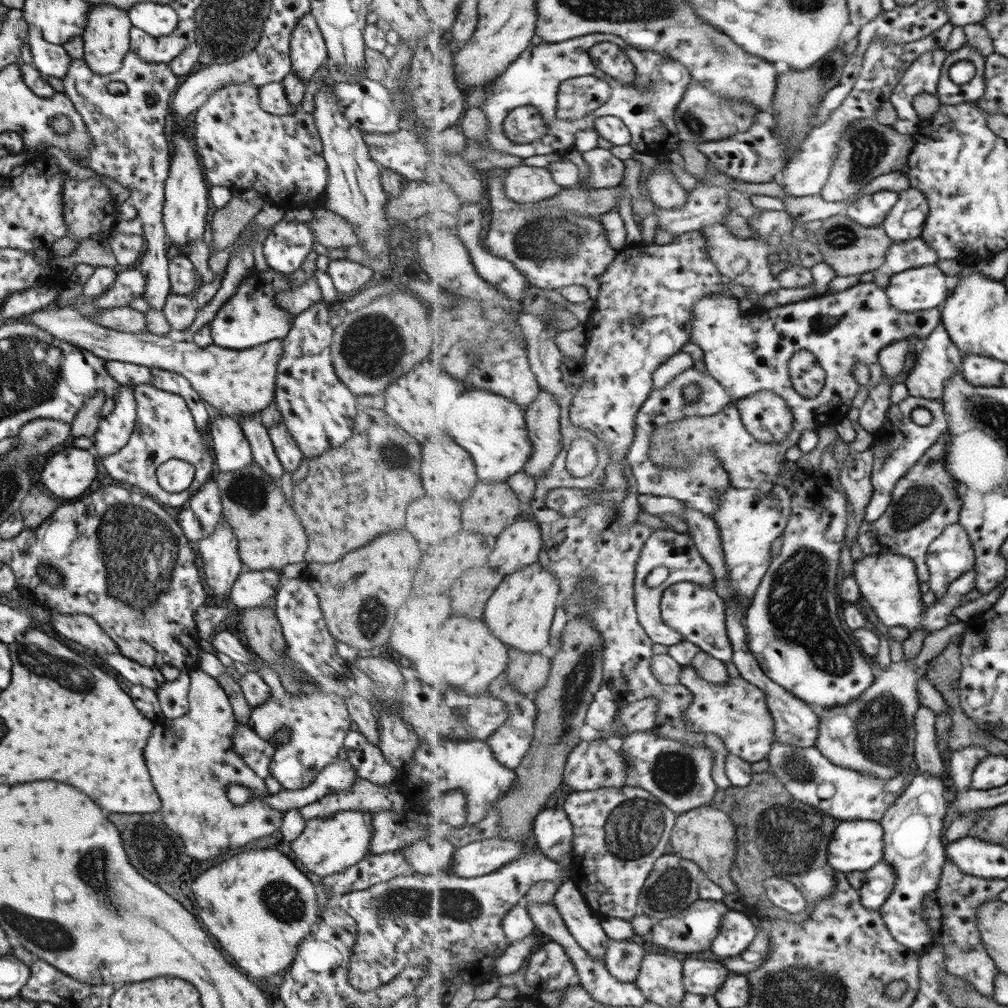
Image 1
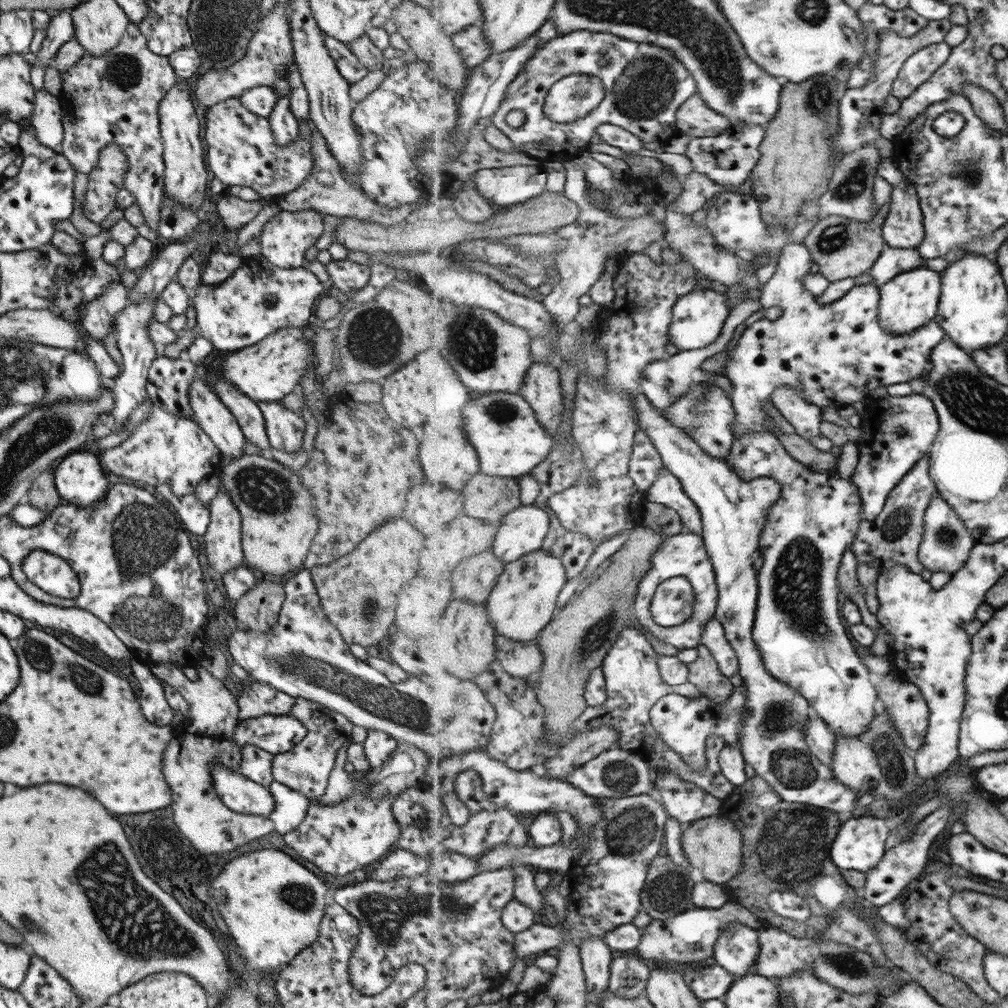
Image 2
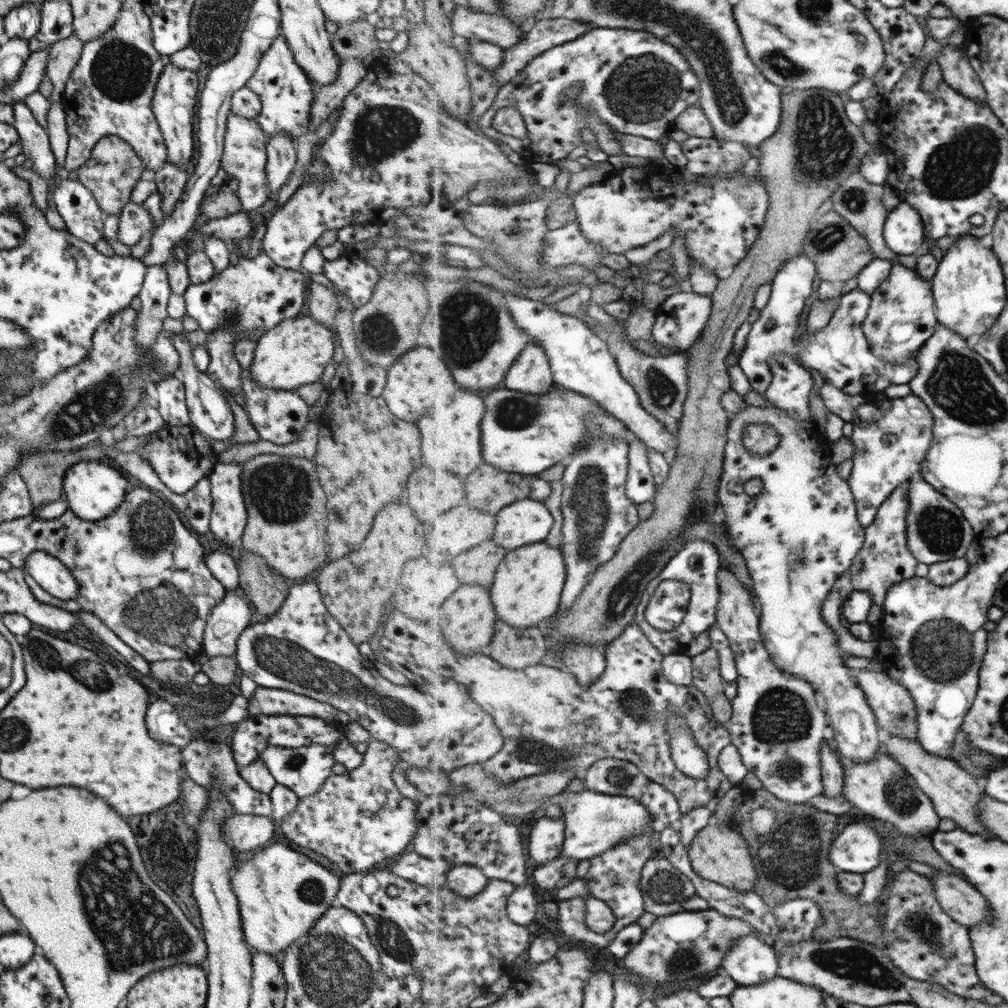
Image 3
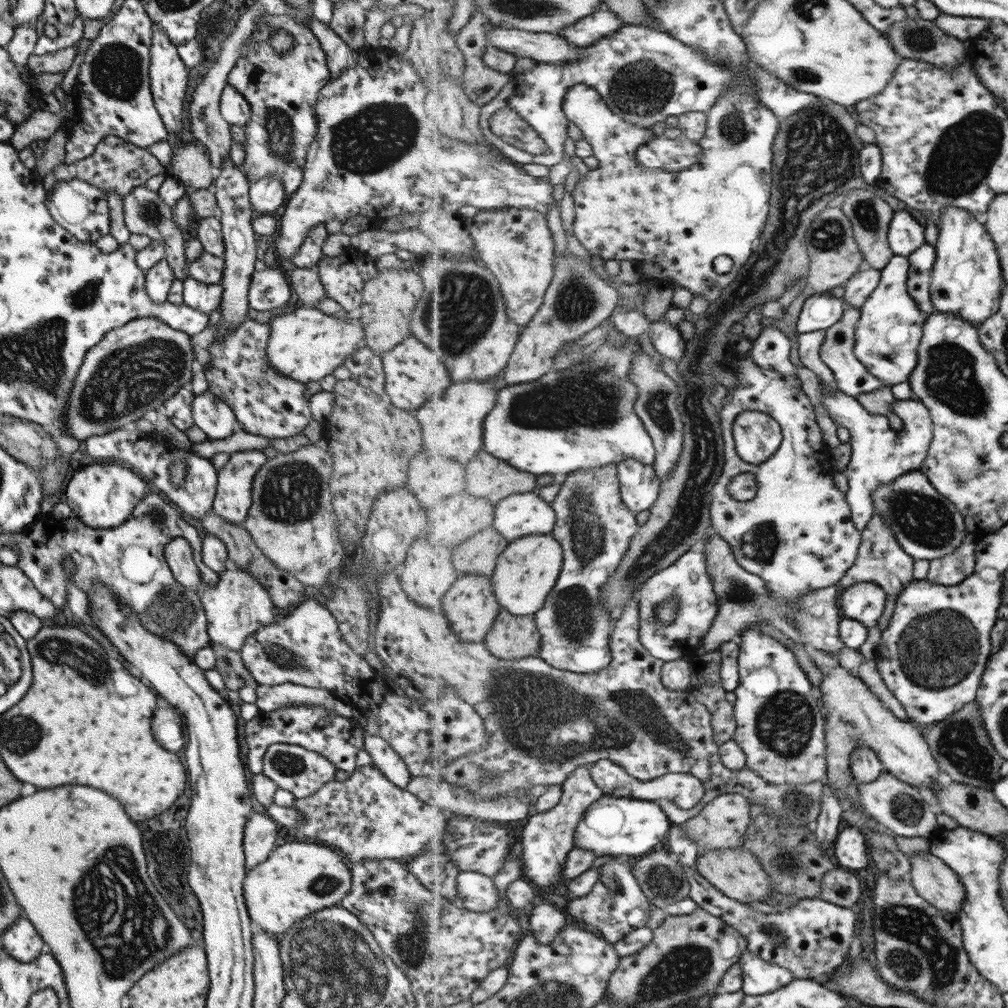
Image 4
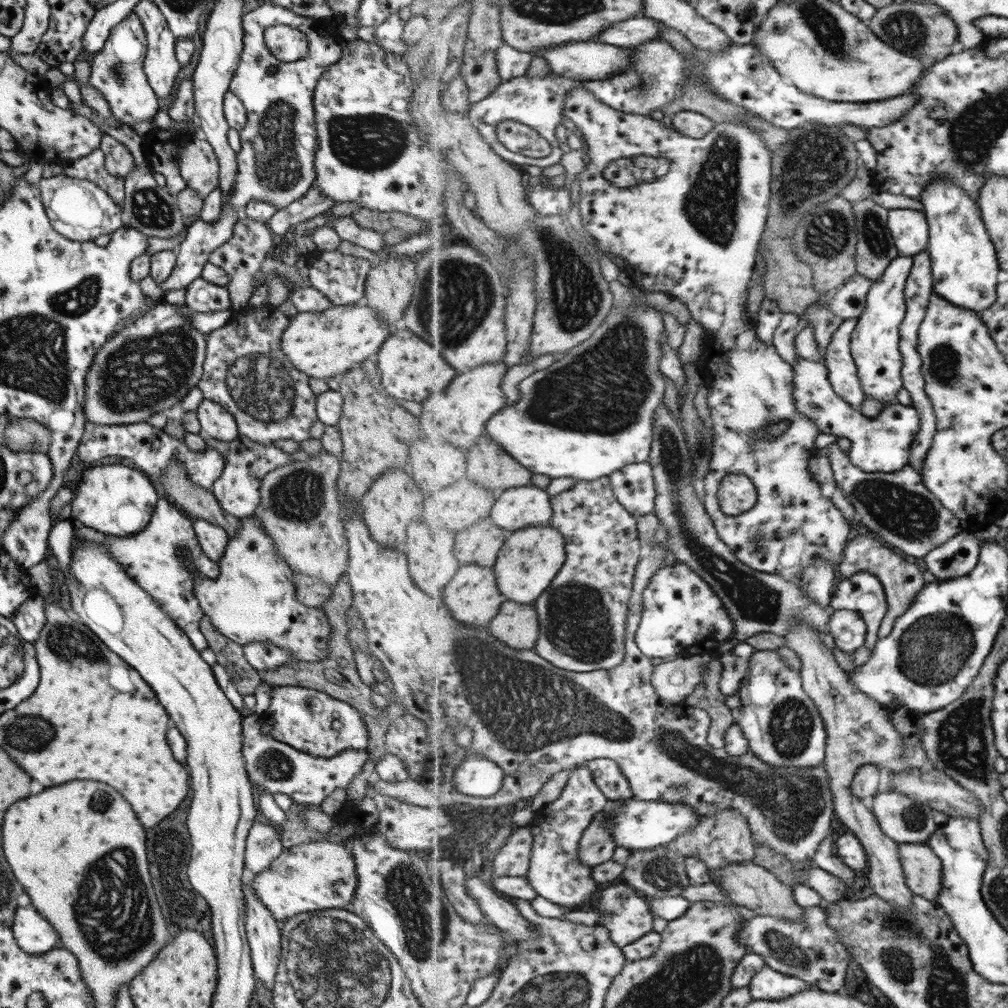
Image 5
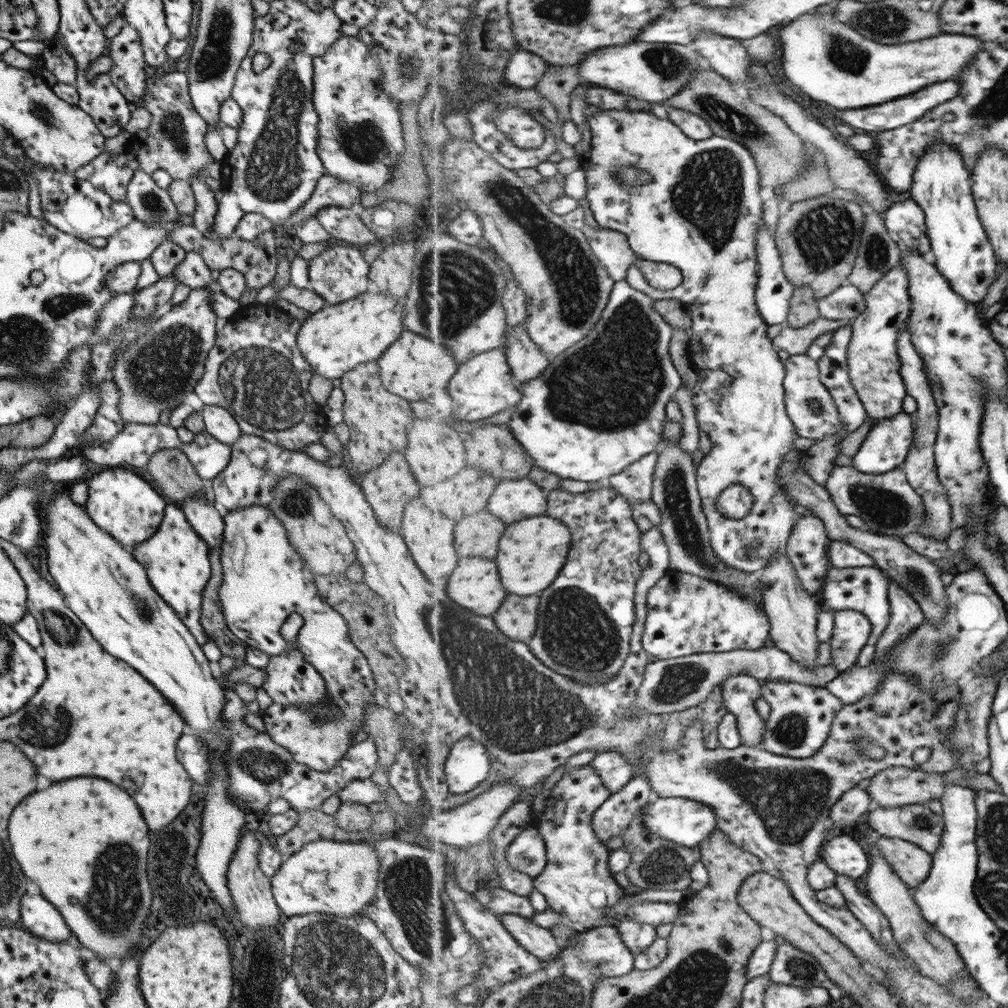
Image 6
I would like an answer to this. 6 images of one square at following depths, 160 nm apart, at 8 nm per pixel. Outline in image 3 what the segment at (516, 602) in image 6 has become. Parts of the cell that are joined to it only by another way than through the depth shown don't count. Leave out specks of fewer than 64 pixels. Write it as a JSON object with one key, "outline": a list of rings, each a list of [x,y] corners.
{"outline":[[[498,620],[496,635],[488,653],[509,668],[527,668],[539,664],[549,651],[542,626],[515,628]]]}

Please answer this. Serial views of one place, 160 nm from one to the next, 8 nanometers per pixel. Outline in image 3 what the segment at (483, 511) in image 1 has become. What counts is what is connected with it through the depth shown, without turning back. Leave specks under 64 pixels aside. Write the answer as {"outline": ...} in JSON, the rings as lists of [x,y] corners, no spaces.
{"outline":[[[483,464],[471,472],[467,498],[471,506],[498,514],[502,508],[530,496],[535,476],[503,472],[495,467]]]}

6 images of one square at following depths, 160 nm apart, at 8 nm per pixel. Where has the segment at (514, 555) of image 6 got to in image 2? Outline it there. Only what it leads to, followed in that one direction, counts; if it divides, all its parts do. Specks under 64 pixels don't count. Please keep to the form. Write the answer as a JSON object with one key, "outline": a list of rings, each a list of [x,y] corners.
{"outline":[[[539,549],[521,556],[515,562],[507,563],[503,574],[491,592],[487,606],[491,608],[491,620],[499,634],[516,641],[537,640],[542,630],[551,624],[559,610],[557,600],[568,580],[566,568],[559,557],[545,549]]]}

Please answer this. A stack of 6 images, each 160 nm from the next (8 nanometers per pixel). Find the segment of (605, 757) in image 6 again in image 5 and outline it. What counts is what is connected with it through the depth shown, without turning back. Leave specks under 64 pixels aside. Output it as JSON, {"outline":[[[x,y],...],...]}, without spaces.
{"outline":[[[597,759],[585,764],[594,772],[594,779],[599,788],[611,801],[634,798],[628,777],[615,762],[607,759]]]}

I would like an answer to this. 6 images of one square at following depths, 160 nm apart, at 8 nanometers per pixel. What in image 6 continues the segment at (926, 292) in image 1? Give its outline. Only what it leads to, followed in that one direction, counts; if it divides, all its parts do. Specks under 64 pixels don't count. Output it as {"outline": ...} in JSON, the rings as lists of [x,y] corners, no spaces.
{"outline":[[[898,264],[890,270],[871,291],[865,293],[865,298],[865,312],[851,323],[853,332],[848,364],[851,381],[875,425],[904,412],[903,406],[909,395],[902,378],[898,352],[899,337],[912,311],[910,280],[904,266]]]}

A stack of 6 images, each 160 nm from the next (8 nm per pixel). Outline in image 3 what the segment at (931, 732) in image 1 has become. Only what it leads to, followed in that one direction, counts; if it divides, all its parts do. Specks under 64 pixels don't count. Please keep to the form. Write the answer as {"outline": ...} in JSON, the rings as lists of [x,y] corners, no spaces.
{"outline":[[[884,669],[860,670],[857,681],[866,692],[867,702],[870,703],[877,717],[878,724],[883,730],[896,737],[918,738],[916,700],[906,686],[895,682]]]}

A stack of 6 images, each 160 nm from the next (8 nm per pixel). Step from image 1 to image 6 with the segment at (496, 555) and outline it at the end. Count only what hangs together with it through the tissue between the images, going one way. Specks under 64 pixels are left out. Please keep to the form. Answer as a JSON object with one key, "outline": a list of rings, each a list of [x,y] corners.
{"outline":[[[529,477],[523,480],[502,480],[489,502],[489,510],[507,525],[545,515],[547,509],[547,492]]]}

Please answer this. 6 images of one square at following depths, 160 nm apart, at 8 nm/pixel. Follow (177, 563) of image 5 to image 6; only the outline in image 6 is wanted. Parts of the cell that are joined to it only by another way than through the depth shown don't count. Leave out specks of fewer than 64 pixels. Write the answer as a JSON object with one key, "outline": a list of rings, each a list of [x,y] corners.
{"outline":[[[166,504],[163,518],[157,530],[143,542],[132,547],[132,555],[143,565],[149,584],[170,606],[175,615],[188,628],[197,644],[208,641],[200,625],[202,590],[210,577],[209,548],[206,542],[191,528],[177,504]]]}

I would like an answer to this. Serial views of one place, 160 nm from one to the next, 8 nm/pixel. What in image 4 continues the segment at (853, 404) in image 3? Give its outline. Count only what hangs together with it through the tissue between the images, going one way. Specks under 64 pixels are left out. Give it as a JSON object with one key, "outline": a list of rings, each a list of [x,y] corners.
{"outline":[[[825,331],[807,332],[797,338],[795,356],[806,368],[809,368],[826,389],[834,391],[837,388],[837,379],[831,368],[821,360],[821,348],[826,340]]]}

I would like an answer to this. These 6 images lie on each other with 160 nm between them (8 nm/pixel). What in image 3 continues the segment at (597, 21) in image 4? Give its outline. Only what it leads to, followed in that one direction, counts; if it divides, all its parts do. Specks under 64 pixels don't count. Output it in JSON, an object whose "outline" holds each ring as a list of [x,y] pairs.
{"outline":[[[545,18],[537,20],[527,29],[524,38],[520,38],[513,48],[505,50],[504,63],[493,70],[500,88],[509,84],[522,70],[539,55],[551,48],[561,46],[585,36],[591,29],[591,23],[579,19]]]}

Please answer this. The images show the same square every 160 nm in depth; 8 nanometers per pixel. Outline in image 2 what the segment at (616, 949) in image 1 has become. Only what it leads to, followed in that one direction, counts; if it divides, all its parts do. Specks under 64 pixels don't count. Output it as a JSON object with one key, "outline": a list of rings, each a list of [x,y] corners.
{"outline":[[[636,952],[618,954],[612,963],[610,991],[625,998],[645,994],[653,968],[642,960]]]}

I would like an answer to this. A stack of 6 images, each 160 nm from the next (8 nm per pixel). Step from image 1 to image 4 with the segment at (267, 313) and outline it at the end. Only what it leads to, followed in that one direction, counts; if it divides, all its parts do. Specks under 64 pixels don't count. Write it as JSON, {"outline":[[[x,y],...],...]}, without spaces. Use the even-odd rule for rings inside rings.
{"outline":[[[258,265],[250,276],[248,286],[248,307],[253,310],[273,310],[287,304],[291,289],[285,273],[279,269]],[[189,276],[182,281],[182,302],[199,312],[209,316],[221,299],[222,286],[218,283],[202,283]]]}

